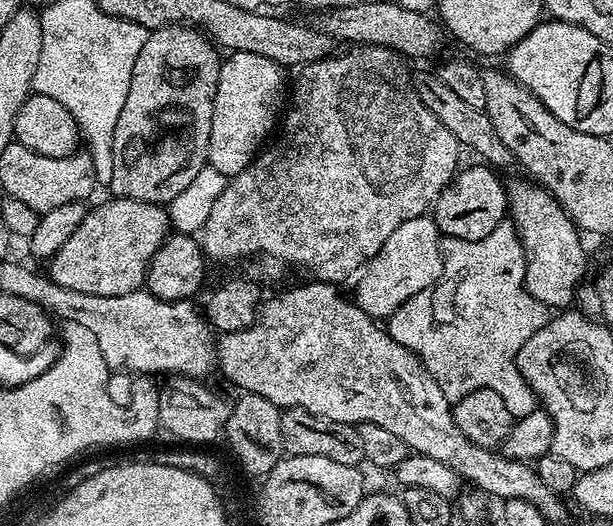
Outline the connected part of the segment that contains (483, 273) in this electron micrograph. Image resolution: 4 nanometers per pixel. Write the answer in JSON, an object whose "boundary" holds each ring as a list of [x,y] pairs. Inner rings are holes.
{"boundary":[[[506,218],[499,222],[499,226],[495,226],[495,230],[491,230],[491,234],[487,234],[487,238],[445,238],[441,241],[441,250],[445,257],[445,268],[440,278],[433,283],[433,287],[415,294],[406,304],[399,306],[393,316],[388,317],[389,336],[395,338],[395,342],[407,346],[407,350],[411,350],[421,359],[421,365],[433,373],[435,382],[439,382],[439,390],[443,390],[450,402],[462,400],[468,392],[477,388],[490,388],[495,390],[495,394],[499,394],[499,398],[503,398],[503,402],[507,402],[507,410],[511,410],[515,418],[531,414],[533,409],[538,407],[537,395],[533,393],[523,374],[519,374],[517,351],[523,346],[523,342],[527,342],[527,338],[531,338],[531,334],[535,334],[535,330],[541,327],[547,309],[535,298],[531,298],[525,288],[525,255],[517,237],[517,228],[512,219]],[[437,292],[442,292],[445,296],[437,297]],[[437,307],[450,307],[449,312],[453,316],[465,312],[461,316],[462,321],[457,320],[453,324],[453,340],[457,343],[457,372],[440,372],[437,369]]]}

